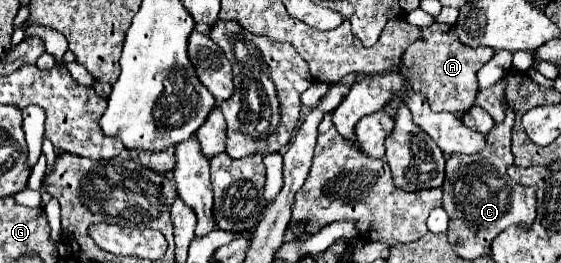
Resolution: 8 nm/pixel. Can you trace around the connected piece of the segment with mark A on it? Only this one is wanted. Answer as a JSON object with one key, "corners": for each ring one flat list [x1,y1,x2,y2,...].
{"corners":[[434,23,422,29,422,39,418,39,410,49,406,49,398,71,408,79,410,87,422,93,430,109,434,111,450,111,450,113,464,113,476,101,478,69,494,57,494,49,478,47,470,49,458,41,454,27,448,23]]}

